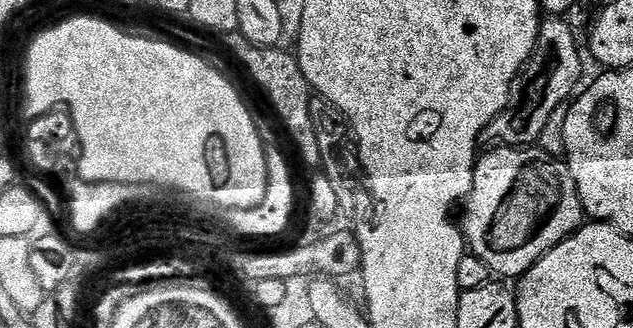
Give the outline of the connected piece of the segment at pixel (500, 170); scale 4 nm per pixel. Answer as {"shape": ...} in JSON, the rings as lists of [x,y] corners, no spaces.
{"shape":[[[497,147],[477,158],[472,191],[466,196],[466,214],[460,228],[469,252],[481,259],[491,274],[521,278],[548,251],[578,232],[584,224],[582,200],[565,160],[549,157],[542,147]]]}

